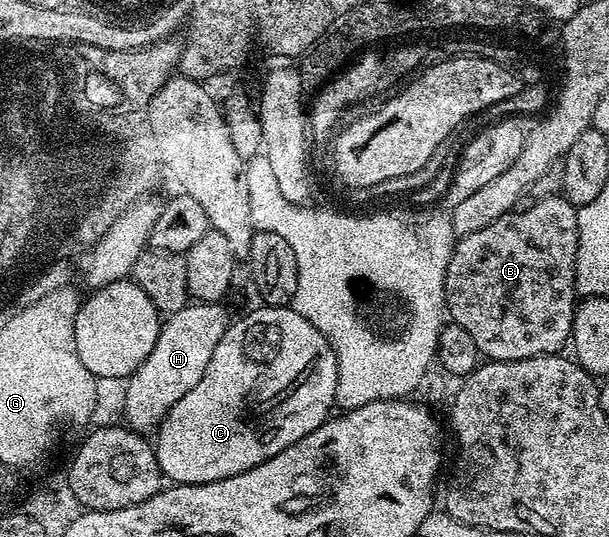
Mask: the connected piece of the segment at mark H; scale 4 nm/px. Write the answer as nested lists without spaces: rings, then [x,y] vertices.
[[[192,301],[188,306],[171,312],[161,322],[154,349],[150,349],[146,361],[142,361],[126,380],[122,419],[131,430],[155,432],[170,408],[182,401],[182,397],[186,397],[186,393],[190,393],[198,381],[202,381],[206,365],[210,365],[212,350],[224,335],[225,324],[220,323],[216,310],[217,304]]]

